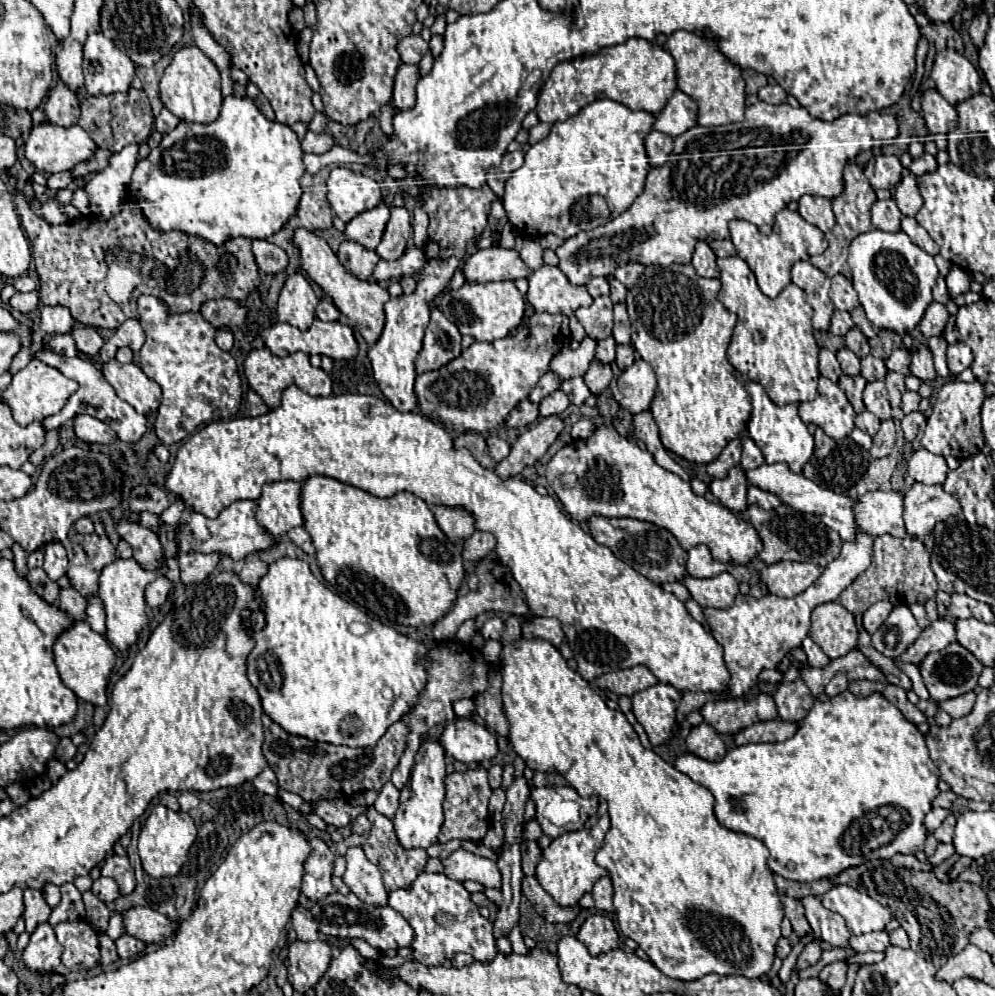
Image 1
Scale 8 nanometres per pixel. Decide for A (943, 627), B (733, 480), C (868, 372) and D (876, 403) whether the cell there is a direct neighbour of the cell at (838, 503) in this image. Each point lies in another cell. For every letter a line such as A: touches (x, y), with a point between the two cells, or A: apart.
A: apart
B: touches (745, 477)
C: apart
D: apart

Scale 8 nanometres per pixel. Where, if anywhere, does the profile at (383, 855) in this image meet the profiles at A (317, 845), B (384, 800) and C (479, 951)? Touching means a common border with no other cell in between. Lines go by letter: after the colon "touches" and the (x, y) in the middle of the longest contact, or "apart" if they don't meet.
A: apart
B: touches (382, 813)
C: touches (406, 886)

